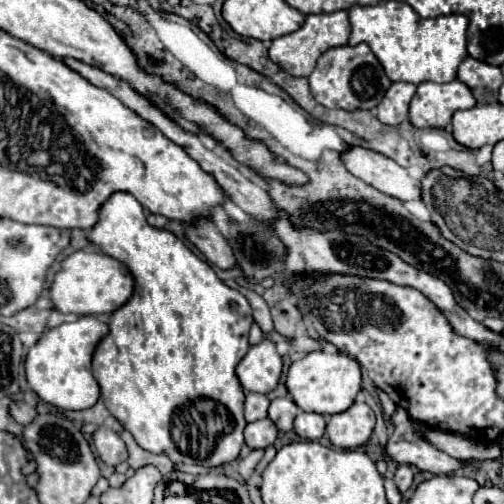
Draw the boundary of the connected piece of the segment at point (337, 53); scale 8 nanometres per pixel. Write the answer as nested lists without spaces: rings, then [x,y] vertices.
[[[359,43],[355,47],[343,45],[343,47],[327,49],[319,57],[313,73],[309,75],[311,95],[315,97],[317,103],[321,103],[329,109],[345,109],[345,111],[373,109],[383,99],[389,85],[391,85],[391,81],[387,79],[381,63],[377,61],[377,57],[373,55],[373,51],[369,49],[367,43]]]

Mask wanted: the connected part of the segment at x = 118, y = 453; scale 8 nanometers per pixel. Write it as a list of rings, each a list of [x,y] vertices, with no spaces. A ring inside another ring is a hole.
[[[99,427],[93,433],[93,445],[101,457],[103,463],[107,465],[117,465],[121,461],[127,461],[127,449],[125,443],[119,439],[119,435],[107,427]]]

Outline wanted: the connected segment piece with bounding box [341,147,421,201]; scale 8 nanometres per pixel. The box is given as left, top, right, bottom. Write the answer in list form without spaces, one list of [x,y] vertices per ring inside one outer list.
[[[351,147],[341,155],[341,159],[355,177],[373,185],[377,191],[401,201],[421,199],[421,183],[409,177],[407,169],[397,165],[393,159],[363,147]]]

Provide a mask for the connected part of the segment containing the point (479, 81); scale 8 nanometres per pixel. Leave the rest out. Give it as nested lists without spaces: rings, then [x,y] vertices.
[[[467,57],[459,65],[457,79],[471,89],[473,97],[479,103],[497,103],[499,87],[503,83],[503,75],[501,75],[499,67],[493,67],[483,61],[477,61],[473,57]]]

